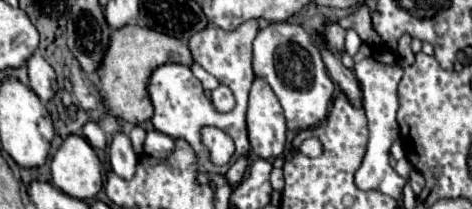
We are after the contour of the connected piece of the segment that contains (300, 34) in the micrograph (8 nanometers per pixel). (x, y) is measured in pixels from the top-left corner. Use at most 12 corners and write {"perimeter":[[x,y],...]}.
{"perimeter":[[301,25],[253,41],[253,73],[289,131],[327,117],[335,85]]}

